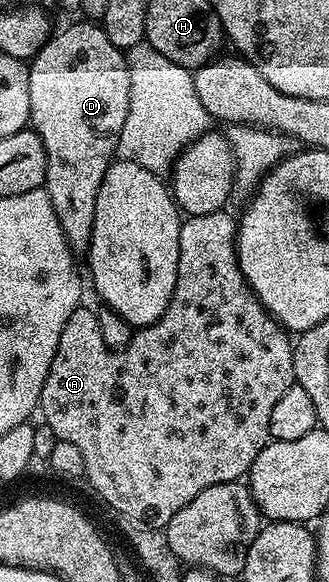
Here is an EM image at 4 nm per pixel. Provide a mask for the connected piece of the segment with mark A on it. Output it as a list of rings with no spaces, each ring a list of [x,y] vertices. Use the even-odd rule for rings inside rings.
[[[220,210],[220,211],[218,211],[218,212],[214,212],[214,213],[213,213],[213,214],[201,214],[201,215],[200,215],[200,216],[187,216],[187,217],[186,217],[186,219],[184,219],[184,220],[183,220],[183,221],[182,221],[182,223],[180,223],[180,226],[179,226],[179,257],[178,257],[178,258],[177,258],[177,286],[176,286],[176,287],[175,287],[175,289],[174,289],[174,290],[173,290],[173,298],[172,298],[172,299],[171,299],[171,301],[170,301],[170,302],[169,302],[169,306],[168,306],[168,307],[167,307],[167,309],[166,309],[166,310],[165,310],[165,314],[161,314],[161,318],[157,318],[157,322],[153,322],[153,323],[152,323],[152,324],[151,324],[151,325],[149,325],[149,326],[148,326],[148,327],[147,327],[147,328],[141,328],[141,329],[138,329],[138,331],[136,331],[136,332],[135,332],[135,333],[134,333],[134,335],[132,335],[132,338],[131,338],[131,340],[130,340],[130,342],[129,342],[129,343],[128,343],[128,344],[127,344],[127,345],[125,345],[125,347],[124,347],[124,348],[120,348],[120,349],[119,349],[119,351],[115,351],[115,350],[114,350],[114,349],[112,349],[112,348],[110,348],[110,347],[109,347],[109,346],[107,346],[107,345],[106,345],[106,344],[105,344],[105,339],[103,339],[103,338],[102,338],[102,334],[101,334],[101,326],[100,326],[100,325],[99,325],[99,324],[98,324],[98,318],[97,318],[97,315],[96,315],[96,313],[95,313],[95,312],[94,312],[94,311],[92,311],[92,312],[90,312],[90,310],[89,310],[89,309],[87,309],[87,306],[81,306],[81,307],[79,307],[79,309],[78,309],[78,310],[77,310],[77,311],[75,311],[75,313],[73,313],[73,314],[72,314],[72,316],[71,316],[71,317],[70,317],[70,318],[69,318],[69,322],[65,322],[65,330],[61,330],[61,342],[57,342],[57,354],[56,354],[56,355],[55,355],[55,357],[54,357],[54,358],[53,358],[53,366],[49,366],[49,374],[48,374],[48,375],[47,375],[47,377],[46,377],[46,378],[45,378],[45,386],[44,386],[44,387],[43,387],[43,389],[42,389],[42,390],[41,390],[41,398],[40,398],[40,399],[39,399],[39,406],[38,406],[38,411],[39,411],[39,412],[40,412],[40,413],[41,413],[41,416],[42,416],[42,412],[43,412],[43,417],[42,417],[42,419],[43,419],[43,420],[44,420],[44,421],[45,421],[45,422],[46,422],[46,424],[47,424],[47,425],[49,425],[49,427],[50,427],[50,428],[51,428],[51,429],[52,429],[52,430],[53,430],[53,434],[54,434],[54,435],[55,435],[55,438],[56,438],[56,440],[64,440],[64,441],[65,441],[65,442],[73,442],[73,446],[77,446],[77,450],[81,450],[81,458],[82,458],[82,460],[83,460],[83,461],[84,461],[84,462],[85,462],[85,470],[84,470],[84,471],[83,471],[83,476],[84,476],[84,477],[85,477],[85,480],[88,480],[88,482],[89,482],[89,483],[91,483],[91,488],[92,488],[92,490],[93,490],[93,491],[95,491],[95,492],[96,492],[96,494],[97,494],[97,495],[99,495],[99,496],[100,496],[100,498],[101,498],[101,499],[103,499],[103,500],[104,500],[104,502],[105,502],[105,503],[107,503],[107,504],[108,504],[108,506],[109,506],[109,507],[111,507],[111,508],[112,508],[112,510],[113,510],[113,511],[115,511],[115,512],[120,512],[120,514],[121,514],[121,515],[123,515],[123,518],[126,518],[126,519],[127,519],[127,520],[137,520],[137,521],[139,521],[139,523],[141,523],[141,524],[147,524],[147,525],[148,525],[148,526],[149,526],[149,527],[151,527],[151,528],[157,528],[157,529],[160,529],[160,530],[163,530],[163,529],[166,529],[166,526],[167,526],[167,523],[168,523],[168,522],[169,522],[169,518],[173,518],[173,514],[177,514],[177,510],[181,510],[181,506],[185,506],[185,502],[193,502],[193,498],[197,498],[197,494],[201,494],[201,490],[205,490],[205,489],[206,489],[206,488],[208,488],[208,487],[209,487],[209,486],[217,486],[217,485],[218,485],[218,484],[224,484],[224,483],[225,483],[225,482],[239,482],[239,481],[242,481],[242,480],[243,480],[243,479],[244,479],[244,477],[246,477],[246,476],[247,476],[247,475],[248,475],[248,473],[250,473],[250,471],[251,471],[251,467],[252,467],[252,466],[253,466],[253,462],[254,462],[254,461],[255,461],[255,459],[256,459],[256,458],[257,458],[257,454],[261,454],[261,450],[265,450],[265,446],[266,446],[266,445],[267,445],[267,444],[270,444],[270,443],[271,443],[271,441],[272,441],[272,438],[271,438],[271,431],[270,431],[270,430],[269,430],[269,414],[273,414],[273,406],[277,406],[277,402],[278,402],[278,400],[280,400],[280,398],[281,398],[281,394],[285,394],[285,390],[289,390],[289,389],[290,389],[290,388],[291,388],[291,385],[292,385],[292,384],[294,384],[294,383],[296,383],[296,378],[295,378],[295,367],[294,367],[294,366],[293,366],[293,354],[294,354],[294,353],[295,353],[295,350],[294,350],[294,347],[293,347],[293,340],[292,340],[292,337],[291,337],[291,336],[290,336],[290,335],[289,335],[289,333],[288,333],[288,331],[287,331],[287,329],[286,329],[286,328],[284,328],[284,327],[283,327],[283,325],[282,325],[282,324],[279,324],[279,323],[278,323],[278,322],[277,322],[277,321],[276,321],[276,320],[274,320],[274,319],[273,319],[273,318],[272,318],[272,317],[271,317],[271,316],[270,316],[270,315],[269,315],[269,314],[268,314],[268,312],[266,312],[266,311],[265,311],[265,309],[264,309],[264,308],[263,308],[263,303],[262,303],[262,302],[261,302],[261,301],[259,301],[259,299],[257,299],[257,297],[256,297],[256,296],[255,296],[255,294],[254,294],[254,292],[252,292],[252,290],[251,290],[251,287],[249,287],[249,285],[247,285],[247,279],[246,279],[246,278],[245,278],[245,277],[244,277],[244,276],[243,276],[243,275],[242,275],[242,274],[241,274],[241,266],[240,266],[240,265],[239,265],[239,249],[238,249],[238,247],[237,247],[237,220],[236,220],[236,217],[235,217],[235,216],[234,216],[234,215],[233,215],[233,216],[232,216],[232,217],[231,217],[231,216],[230,216],[230,214],[229,214],[229,213],[230,213],[230,211],[227,211],[227,210]]]

